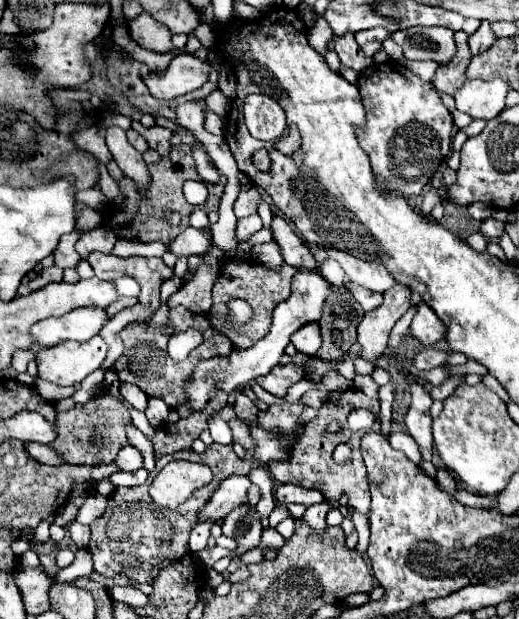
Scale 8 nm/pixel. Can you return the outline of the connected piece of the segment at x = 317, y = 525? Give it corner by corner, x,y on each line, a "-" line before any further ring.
327,500
321,502
321,504
313,504
313,506
307,508
303,520
309,522
313,530
325,530
325,528
327,528
327,524
325,524
325,514
327,514
329,508
331,508
331,506
329,506

